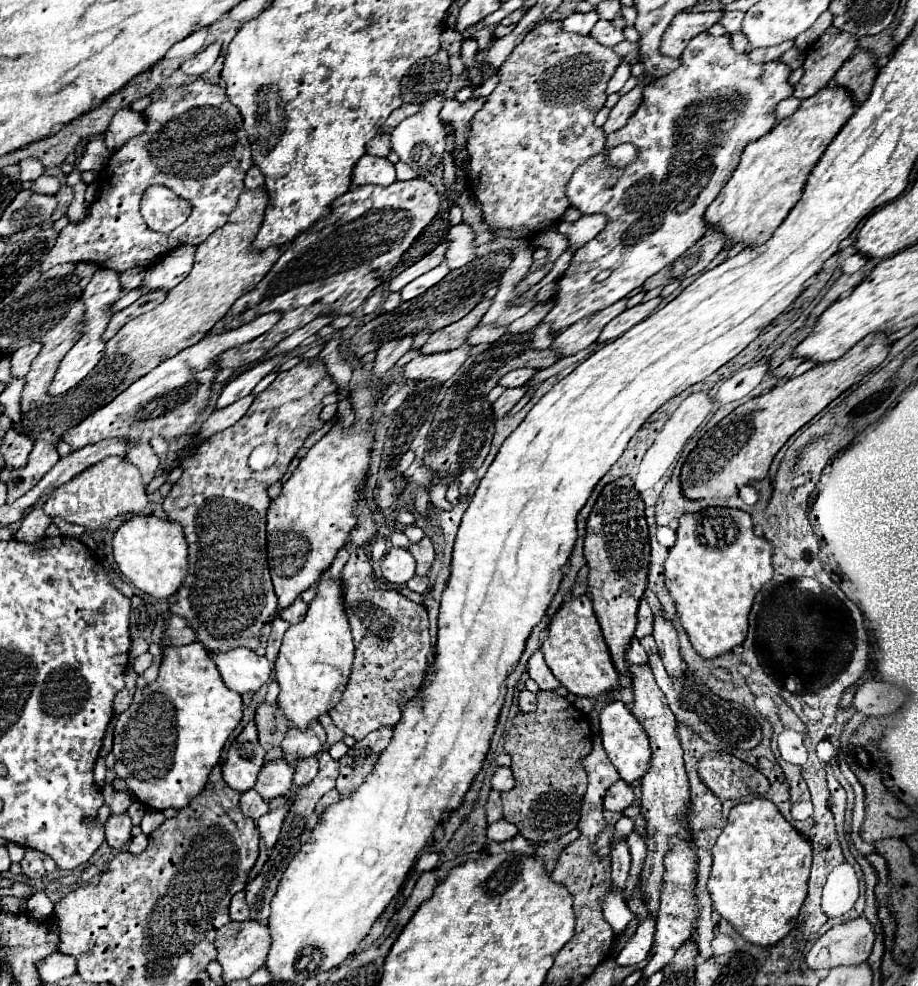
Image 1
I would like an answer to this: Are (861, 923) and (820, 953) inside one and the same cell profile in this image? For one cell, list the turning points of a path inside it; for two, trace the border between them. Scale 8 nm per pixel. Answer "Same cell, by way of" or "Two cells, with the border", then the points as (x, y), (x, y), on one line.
Same cell, by way of (829, 961)

